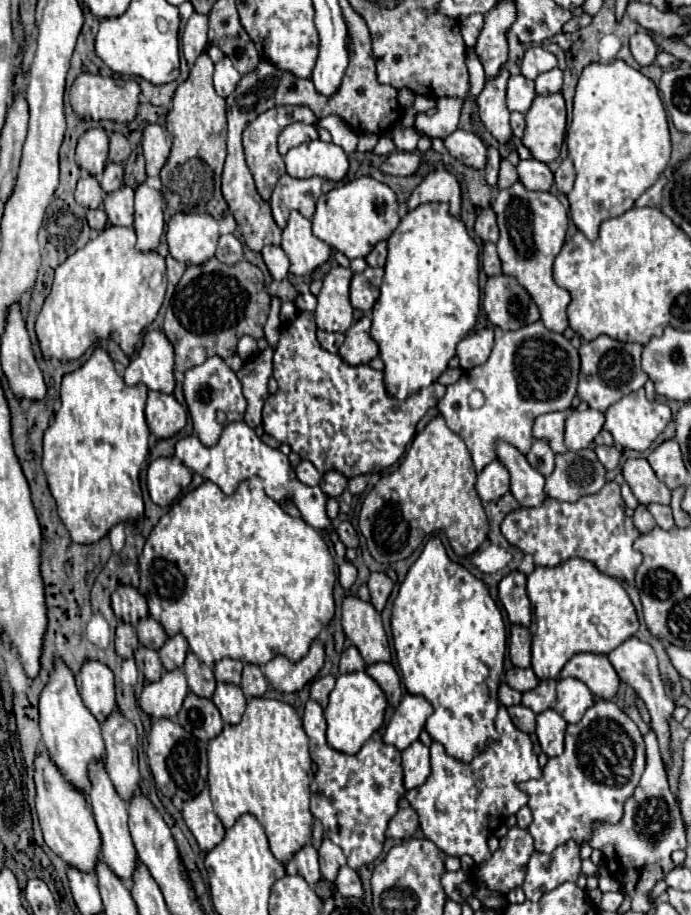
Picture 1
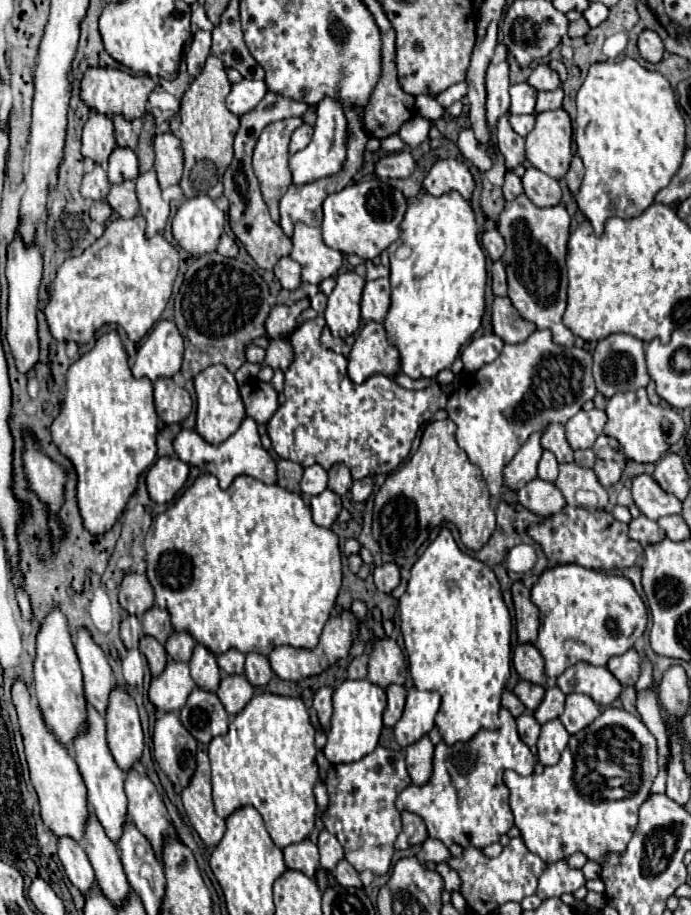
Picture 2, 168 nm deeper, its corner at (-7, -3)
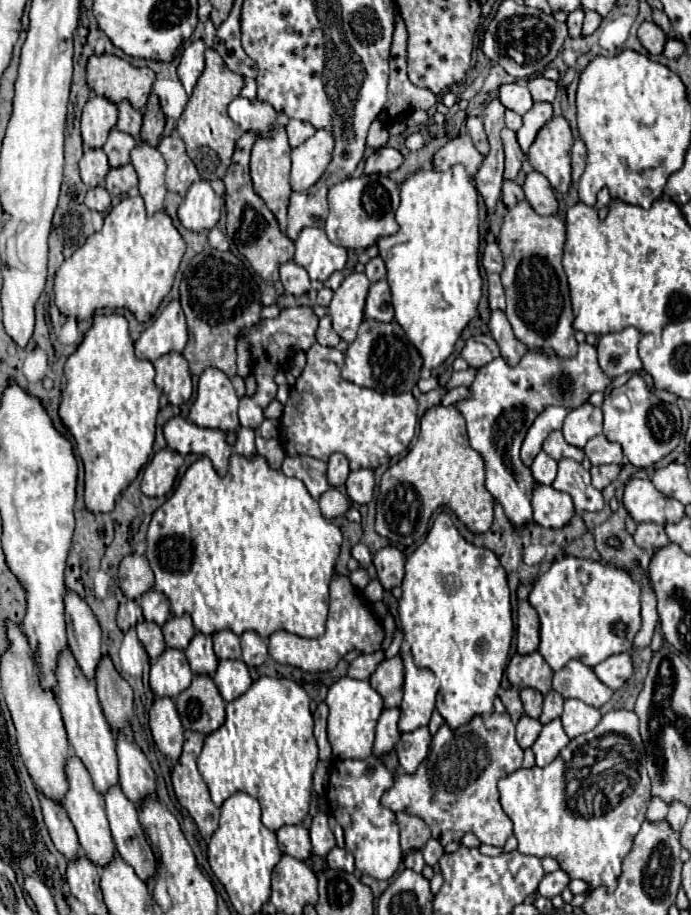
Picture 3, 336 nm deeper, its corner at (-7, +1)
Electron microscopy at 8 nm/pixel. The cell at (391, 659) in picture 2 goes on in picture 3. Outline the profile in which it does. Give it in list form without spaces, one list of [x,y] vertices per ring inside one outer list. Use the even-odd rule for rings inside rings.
[[[395,655],[393,659],[383,661],[377,671],[369,679],[371,687],[383,697],[385,709],[399,707],[403,695],[403,663],[401,657]]]

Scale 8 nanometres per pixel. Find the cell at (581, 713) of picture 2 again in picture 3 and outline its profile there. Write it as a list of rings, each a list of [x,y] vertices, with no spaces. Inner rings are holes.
[[[565,699],[565,709],[561,715],[565,733],[575,739],[577,735],[583,735],[597,727],[601,721],[601,713],[595,707],[589,707],[587,703],[581,703],[579,699]]]

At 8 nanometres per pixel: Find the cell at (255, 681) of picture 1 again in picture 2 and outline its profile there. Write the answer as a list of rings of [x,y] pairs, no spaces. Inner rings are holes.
[[[249,653],[245,661],[245,677],[253,687],[265,687],[271,679],[273,671],[269,667],[269,659],[259,653]]]

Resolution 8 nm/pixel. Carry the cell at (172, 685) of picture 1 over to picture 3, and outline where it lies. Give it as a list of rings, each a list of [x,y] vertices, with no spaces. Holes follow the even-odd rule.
[[[167,647],[153,663],[151,663],[151,689],[157,697],[175,699],[185,687],[189,687],[193,679],[187,657],[179,649]]]

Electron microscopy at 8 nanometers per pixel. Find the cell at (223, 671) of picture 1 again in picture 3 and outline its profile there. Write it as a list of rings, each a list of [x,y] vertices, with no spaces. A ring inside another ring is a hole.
[[[215,631],[213,635],[213,645],[215,645],[215,655],[219,659],[241,659],[241,645],[239,645],[239,637],[229,631]]]

